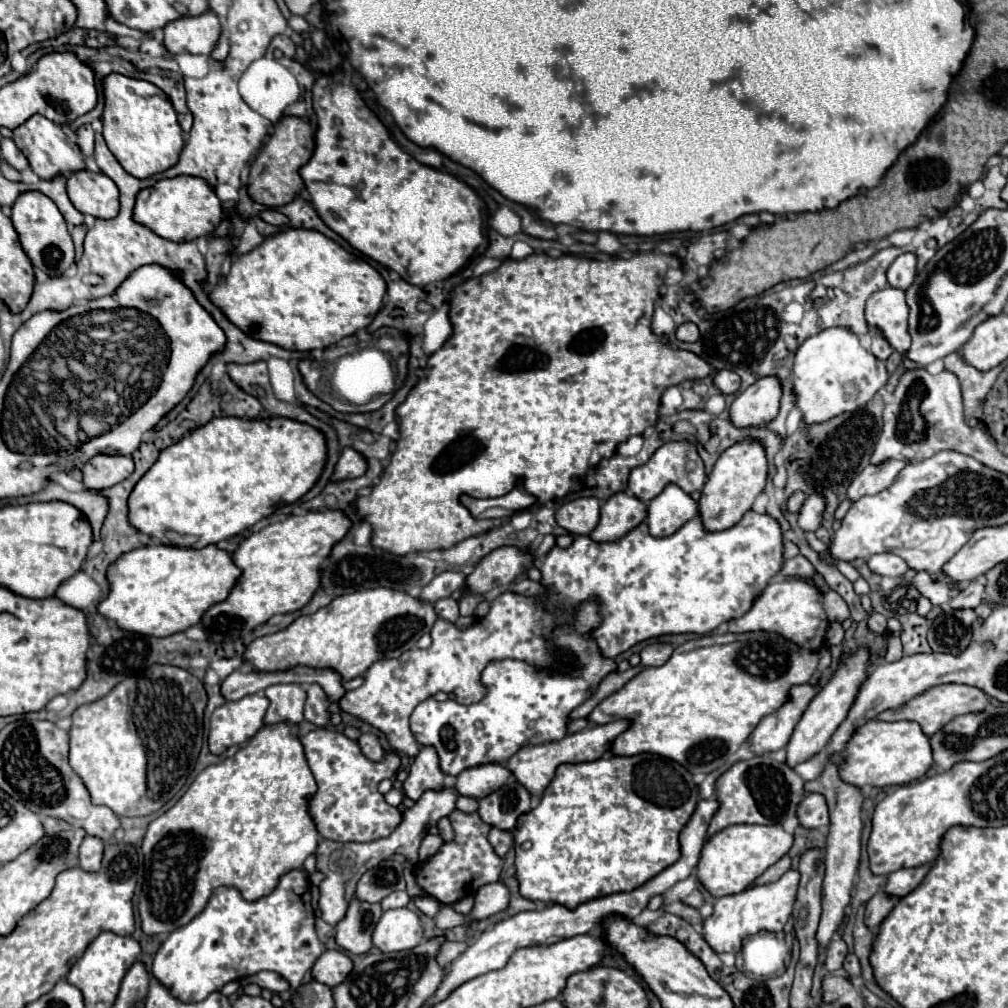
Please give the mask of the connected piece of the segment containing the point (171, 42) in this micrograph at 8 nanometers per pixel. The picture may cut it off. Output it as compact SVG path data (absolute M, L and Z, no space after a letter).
M205 11L197 17L181 17L163 27L165 41L163 45L171 55L177 53L195 53L211 55L217 45L221 25L219 17L213 11Z

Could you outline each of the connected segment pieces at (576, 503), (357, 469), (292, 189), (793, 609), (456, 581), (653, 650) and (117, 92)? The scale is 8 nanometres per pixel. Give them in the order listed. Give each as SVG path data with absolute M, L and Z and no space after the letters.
M579 497L563 503L555 511L557 523L573 535L589 535L599 523L599 499Z
M347 447L347 449L341 451L341 457L339 457L337 465L335 465L335 473L331 475L331 481L355 479L355 477L361 477L365 471L367 471L367 463L361 457L361 453Z
M283 117L273 125L273 135L263 145L257 159L251 163L247 193L253 201L265 207L281 207L289 203L301 189L303 181L299 177L299 169L309 161L315 149L313 127L299 117Z
M803 579L771 581L743 617L729 621L731 633L747 633L747 631L779 633L809 651L819 651L819 647L823 647L827 627L829 621L823 609L823 593L813 583L807 583Z
M443 571L443 573L439 573L429 585L423 587L421 599L427 601L427 603L435 603L439 599L445 599L465 583L465 577L467 575L461 573L461 571Z
M649 643L641 651L641 665L643 667L663 665L671 657L671 653L673 653L673 645L671 643Z
M117 73L107 75L101 85L105 97L105 109L101 117L103 137L121 167L137 179L147 179L173 167L179 161L185 141L169 97L149 81L129 79L127 75Z

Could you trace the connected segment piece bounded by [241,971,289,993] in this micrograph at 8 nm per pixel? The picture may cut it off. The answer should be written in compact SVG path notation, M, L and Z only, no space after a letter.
M261 971L257 975L251 975L247 979L241 981L243 985L247 983L257 983L261 989L269 989L273 993L281 993L281 991L289 991L289 983L285 979L281 979L281 975L273 973L273 971Z

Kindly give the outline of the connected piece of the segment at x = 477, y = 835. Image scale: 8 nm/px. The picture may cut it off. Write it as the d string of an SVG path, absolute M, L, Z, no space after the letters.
M459 809L449 813L449 821L453 827L453 841L445 841L435 855L431 855L427 861L417 863L413 867L413 875L417 879L417 885L437 901L445 905L453 905L455 901L473 895L479 887L487 883L495 883L499 879L503 859L495 853L491 843L487 841L489 825L481 821L477 813L463 813Z

